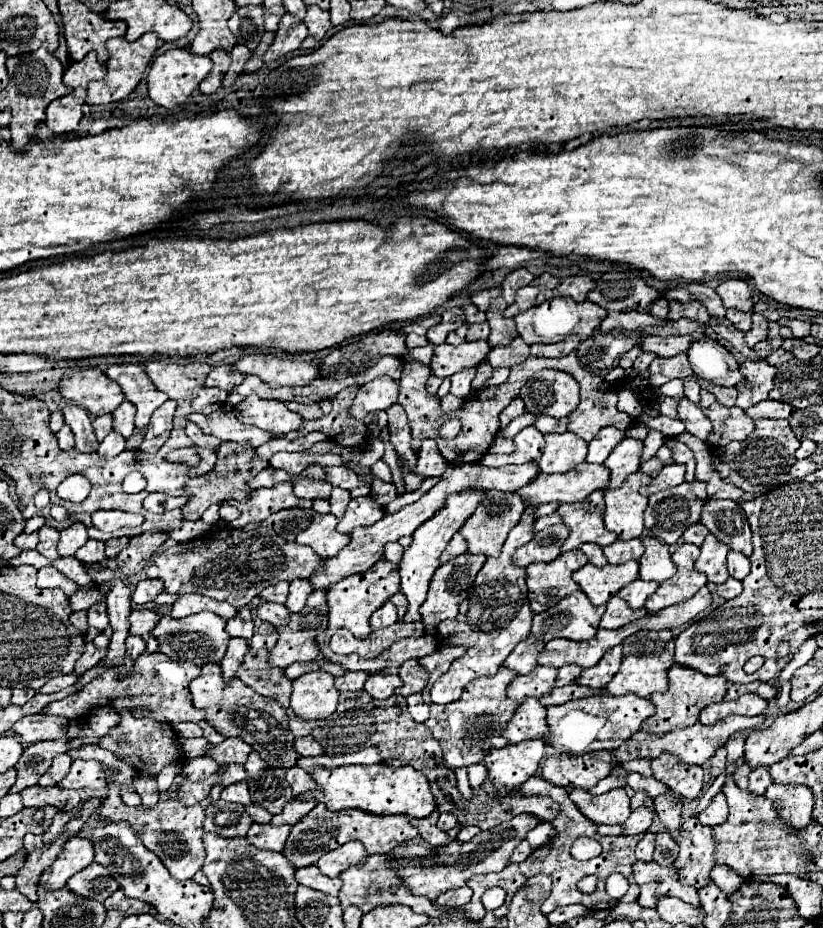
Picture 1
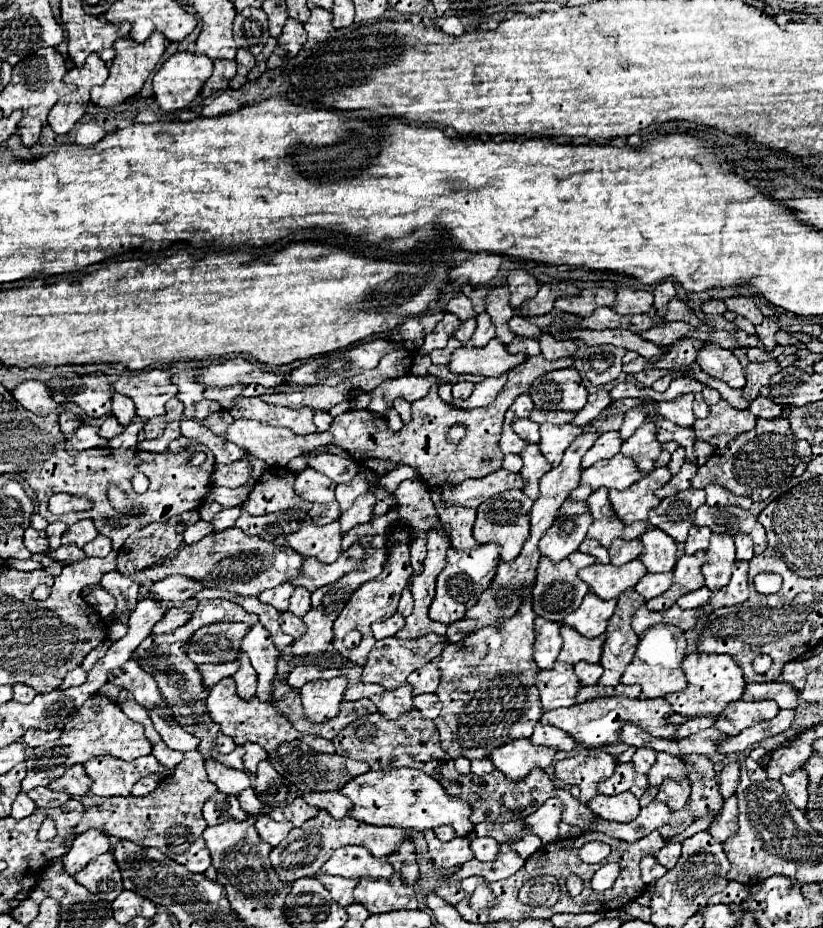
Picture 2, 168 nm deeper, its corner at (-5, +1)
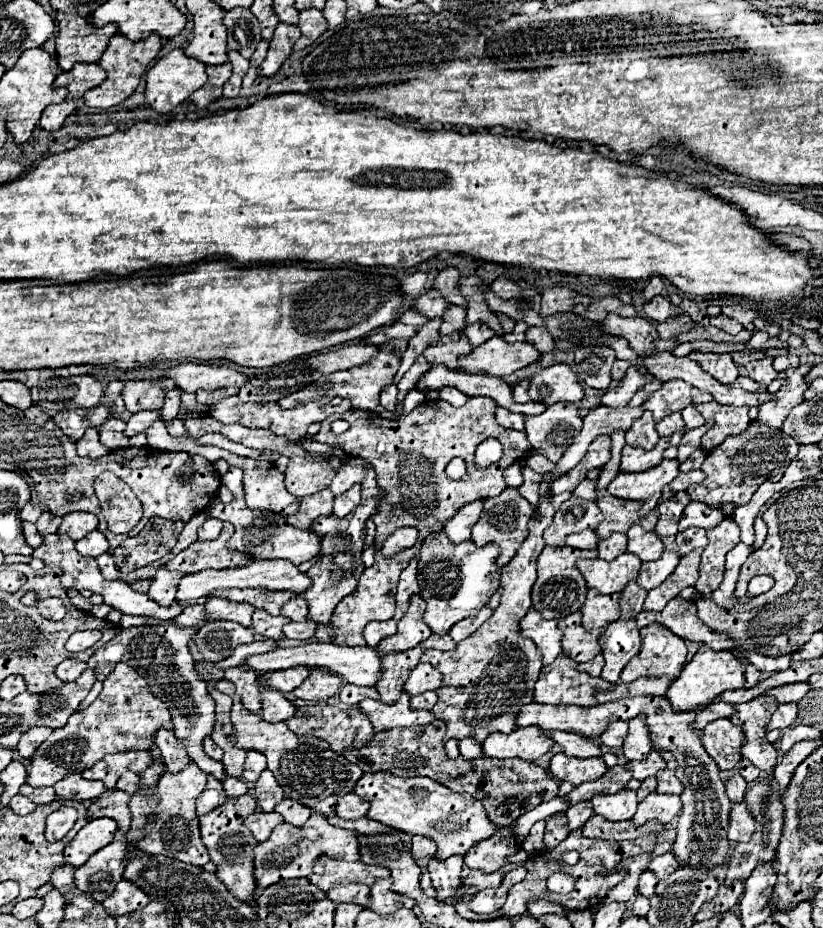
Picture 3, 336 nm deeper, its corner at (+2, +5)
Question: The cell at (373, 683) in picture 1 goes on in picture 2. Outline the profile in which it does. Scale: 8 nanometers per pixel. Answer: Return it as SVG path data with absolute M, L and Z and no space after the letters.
M404 684L398 690L392 690L392 692L384 692L380 696L374 696L372 702L376 704L376 708L378 708L378 712L382 716L388 716L388 720L396 720L396 718L400 718L400 714L410 712L414 708L412 698L414 698L412 686L410 684Z

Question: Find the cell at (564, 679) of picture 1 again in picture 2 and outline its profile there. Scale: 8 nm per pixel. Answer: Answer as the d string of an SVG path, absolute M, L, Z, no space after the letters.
M578 662L576 664L576 676L582 686L586 684L596 684L598 678L602 676L602 666L600 664L588 664L588 662Z

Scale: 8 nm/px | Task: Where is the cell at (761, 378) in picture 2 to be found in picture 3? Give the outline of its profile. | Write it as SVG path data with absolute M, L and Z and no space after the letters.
M773 358L749 362L745 368L747 368L747 376L753 378L755 382L759 382L759 384L769 384L771 380L777 378L777 370L773 368Z

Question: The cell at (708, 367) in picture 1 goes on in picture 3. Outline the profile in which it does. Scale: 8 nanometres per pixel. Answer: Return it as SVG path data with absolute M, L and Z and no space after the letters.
M691 352L691 360L697 360L705 372L709 372L721 384L733 384L737 380L737 366L731 354L705 354L705 352Z

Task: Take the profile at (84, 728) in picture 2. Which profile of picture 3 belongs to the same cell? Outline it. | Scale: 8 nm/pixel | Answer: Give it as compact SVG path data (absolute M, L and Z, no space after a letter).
M117 664L103 680L103 690L97 700L89 708L72 714L64 727L53 730L51 736L33 752L25 782L29 786L53 786L67 774L83 772L107 754L149 750L155 730L169 722L169 706L149 692L149 686L133 668Z

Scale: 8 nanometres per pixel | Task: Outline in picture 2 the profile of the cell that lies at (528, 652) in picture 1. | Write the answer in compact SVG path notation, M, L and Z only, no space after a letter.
M544 618L534 620L534 630L536 630L536 652L534 660L540 668L552 668L560 648L562 648L562 636L560 636L560 624L558 622L548 622Z

